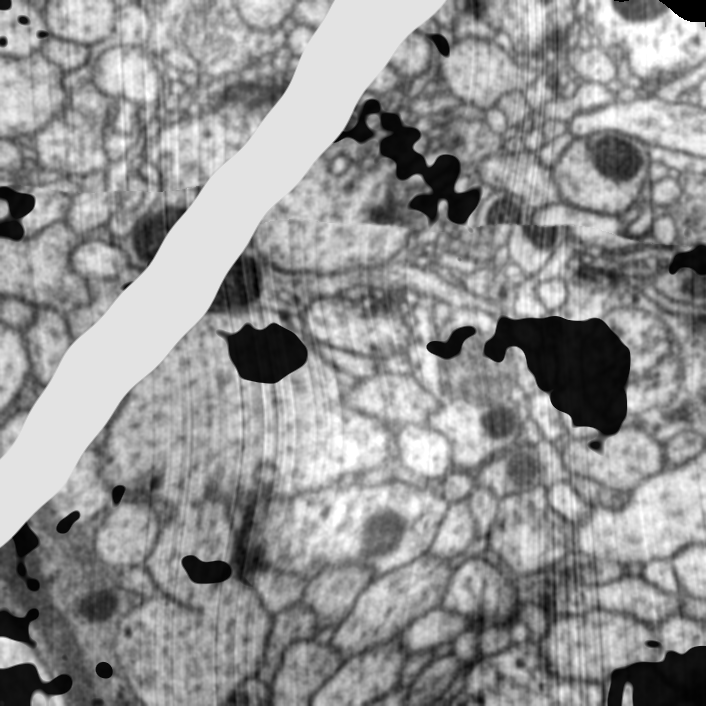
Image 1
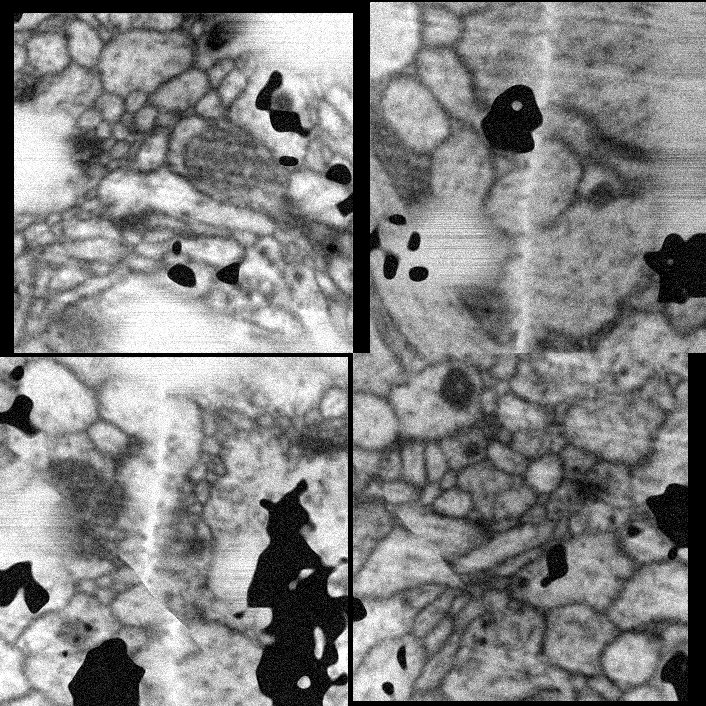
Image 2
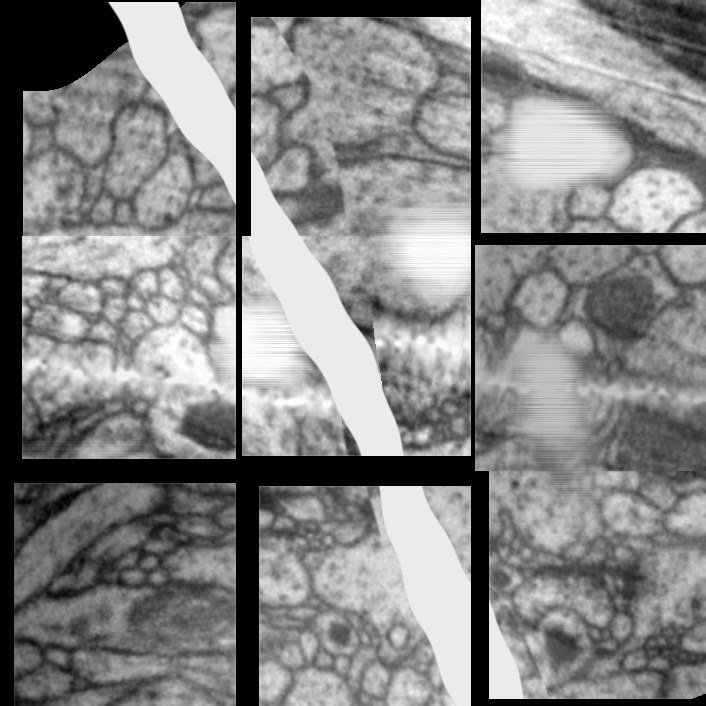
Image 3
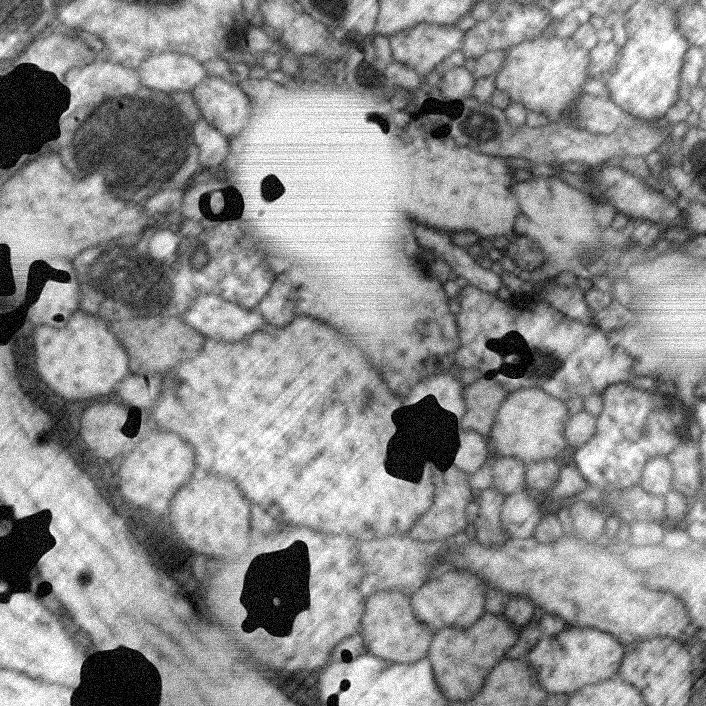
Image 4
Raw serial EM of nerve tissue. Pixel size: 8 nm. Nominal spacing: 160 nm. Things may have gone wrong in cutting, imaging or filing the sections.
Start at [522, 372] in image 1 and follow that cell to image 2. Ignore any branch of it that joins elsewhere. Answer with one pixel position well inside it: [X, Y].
[506, 362]

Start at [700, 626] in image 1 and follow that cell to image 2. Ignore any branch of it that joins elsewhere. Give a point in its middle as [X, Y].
[666, 590]

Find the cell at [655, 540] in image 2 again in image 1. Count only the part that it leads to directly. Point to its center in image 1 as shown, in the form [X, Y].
[635, 597]

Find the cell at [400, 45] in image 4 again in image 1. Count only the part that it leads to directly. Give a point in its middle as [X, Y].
[409, 49]

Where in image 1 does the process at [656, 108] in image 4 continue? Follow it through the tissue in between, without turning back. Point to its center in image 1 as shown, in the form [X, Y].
[601, 173]

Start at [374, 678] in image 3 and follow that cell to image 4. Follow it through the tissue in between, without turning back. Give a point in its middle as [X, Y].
[457, 85]

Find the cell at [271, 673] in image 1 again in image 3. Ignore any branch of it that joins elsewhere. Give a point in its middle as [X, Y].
[287, 175]

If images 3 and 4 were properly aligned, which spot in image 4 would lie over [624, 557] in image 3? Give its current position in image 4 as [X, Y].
[228, 56]

